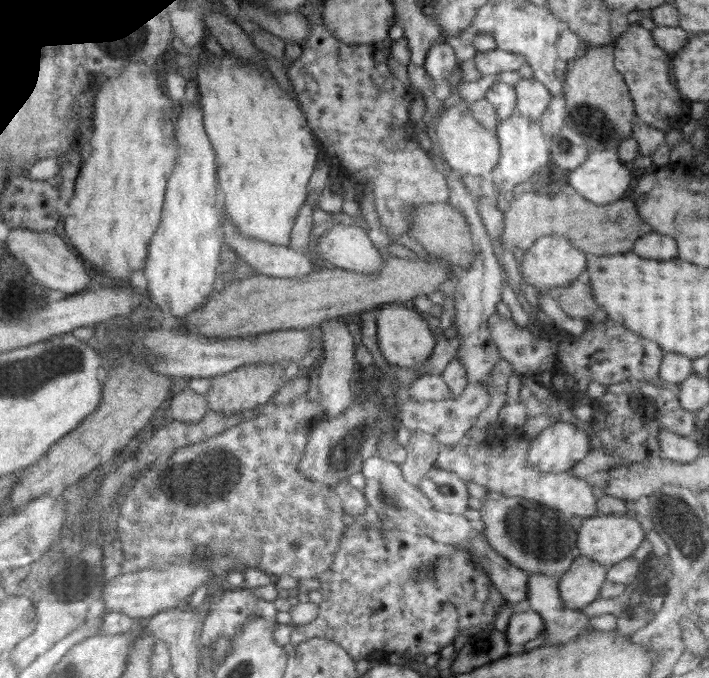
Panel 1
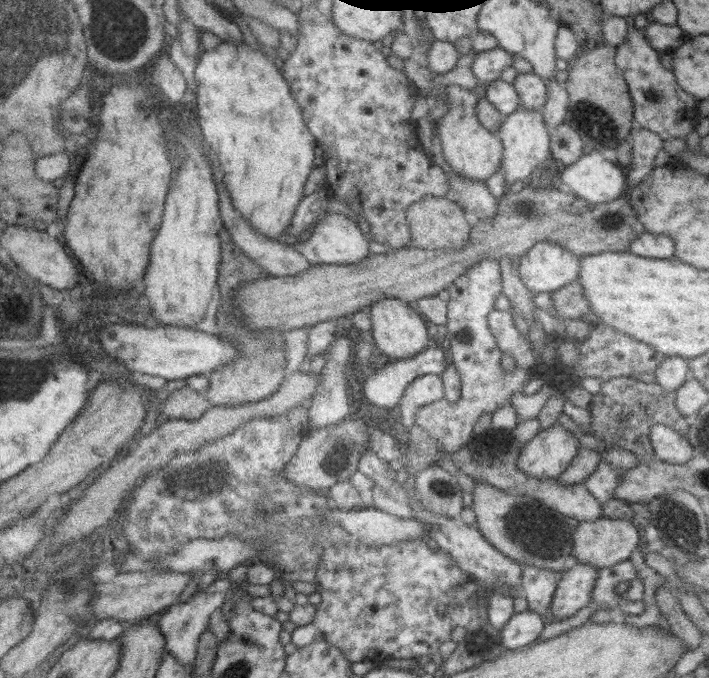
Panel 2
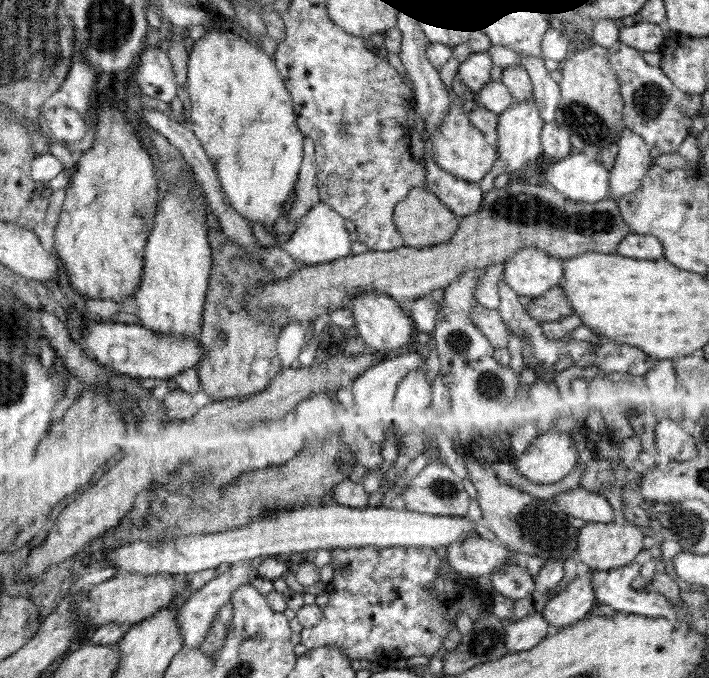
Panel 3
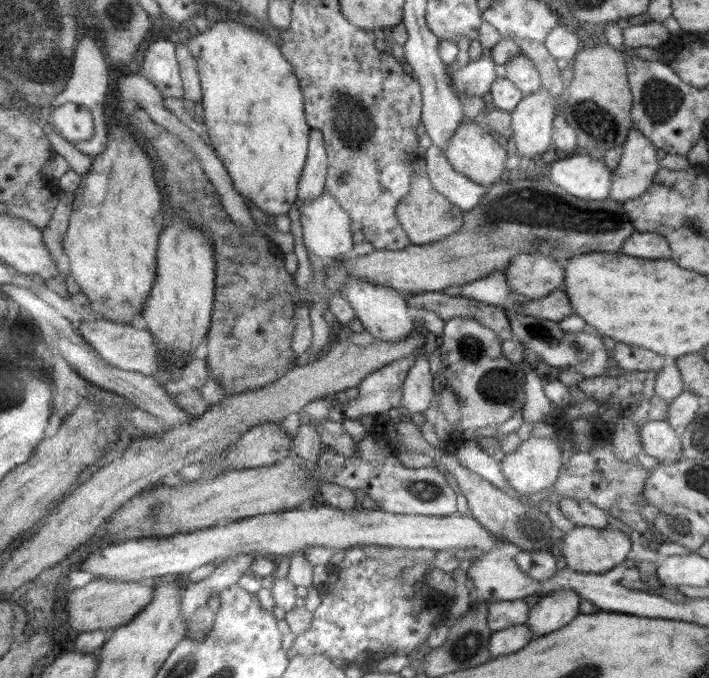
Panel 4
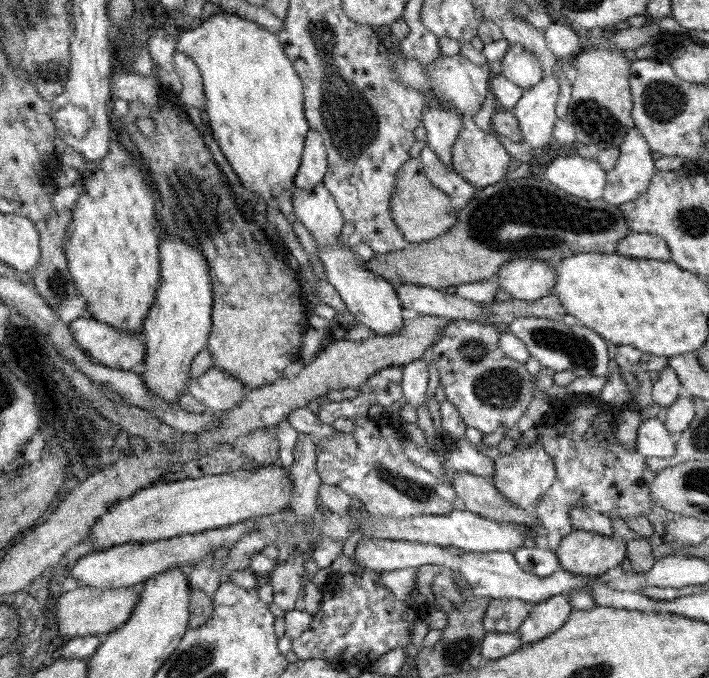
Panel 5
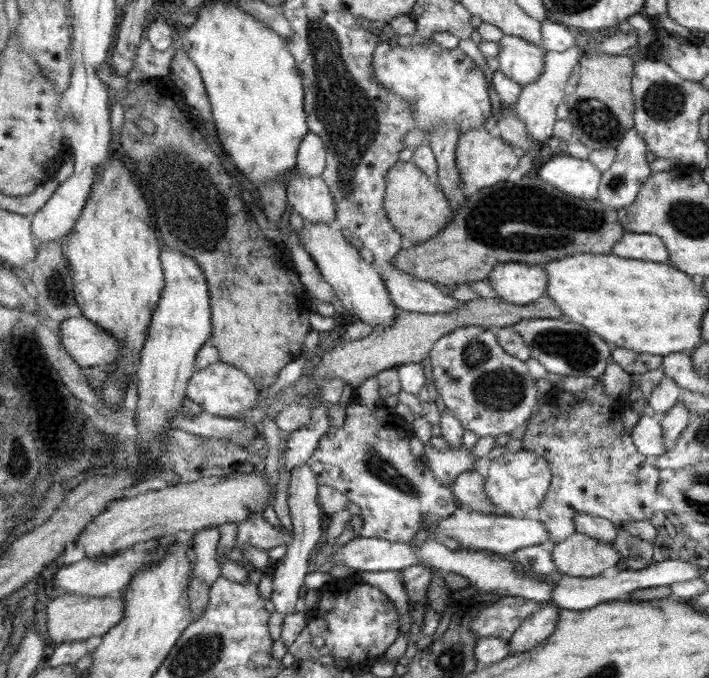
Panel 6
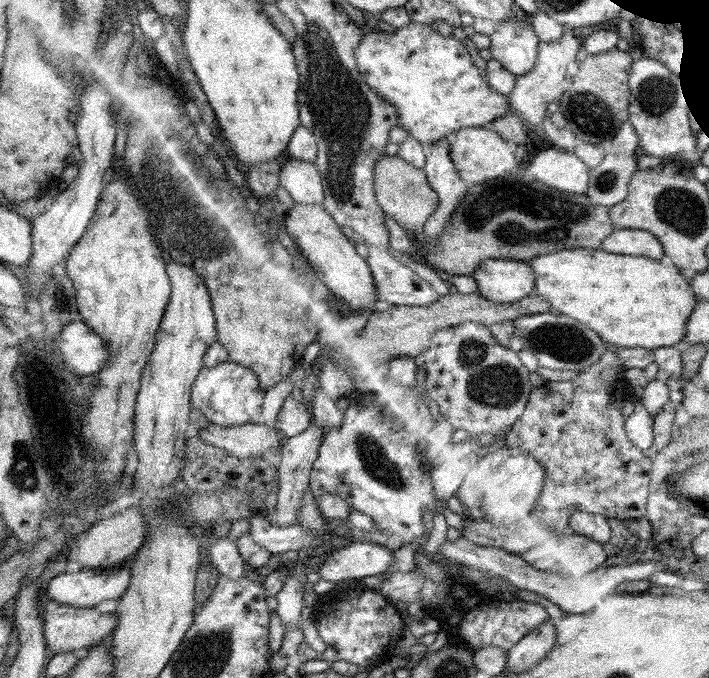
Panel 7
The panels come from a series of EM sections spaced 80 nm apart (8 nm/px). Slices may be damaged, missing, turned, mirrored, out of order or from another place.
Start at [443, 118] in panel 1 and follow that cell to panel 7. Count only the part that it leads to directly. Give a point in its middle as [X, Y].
[477, 155]

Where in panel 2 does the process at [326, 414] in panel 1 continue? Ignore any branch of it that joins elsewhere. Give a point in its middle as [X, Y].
[329, 406]

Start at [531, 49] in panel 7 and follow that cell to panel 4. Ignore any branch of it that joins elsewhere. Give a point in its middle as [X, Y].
[519, 70]

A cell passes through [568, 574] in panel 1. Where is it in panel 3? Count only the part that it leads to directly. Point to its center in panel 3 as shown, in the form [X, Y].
[566, 608]

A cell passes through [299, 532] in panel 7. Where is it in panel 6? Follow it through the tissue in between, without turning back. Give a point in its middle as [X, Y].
[256, 531]

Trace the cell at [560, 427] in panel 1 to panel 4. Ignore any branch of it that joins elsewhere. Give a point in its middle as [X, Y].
[534, 466]

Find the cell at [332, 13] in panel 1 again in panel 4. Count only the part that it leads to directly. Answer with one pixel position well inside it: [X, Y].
[370, 0]

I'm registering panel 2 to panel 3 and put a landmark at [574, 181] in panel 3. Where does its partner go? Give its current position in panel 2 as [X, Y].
[583, 180]

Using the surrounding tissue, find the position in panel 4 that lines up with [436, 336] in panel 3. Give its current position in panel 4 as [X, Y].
[445, 335]

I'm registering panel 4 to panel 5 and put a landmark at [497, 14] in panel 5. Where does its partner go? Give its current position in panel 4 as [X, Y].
[497, 14]

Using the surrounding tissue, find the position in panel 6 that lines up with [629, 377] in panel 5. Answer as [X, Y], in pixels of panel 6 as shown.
[629, 377]

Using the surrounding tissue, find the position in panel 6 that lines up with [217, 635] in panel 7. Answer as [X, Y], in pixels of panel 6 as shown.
[212, 629]

